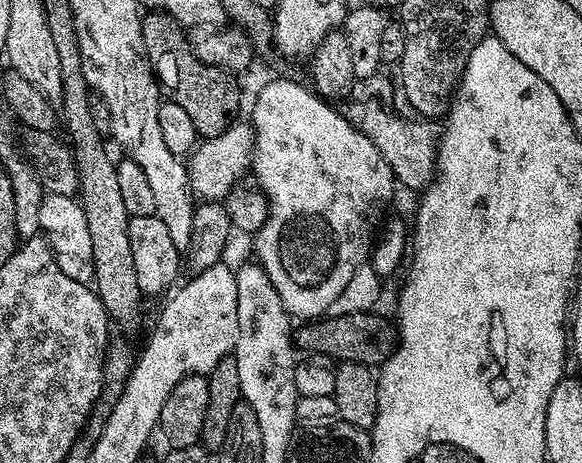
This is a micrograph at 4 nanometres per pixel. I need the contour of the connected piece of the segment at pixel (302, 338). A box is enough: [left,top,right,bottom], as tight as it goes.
[292,311,398,365]

